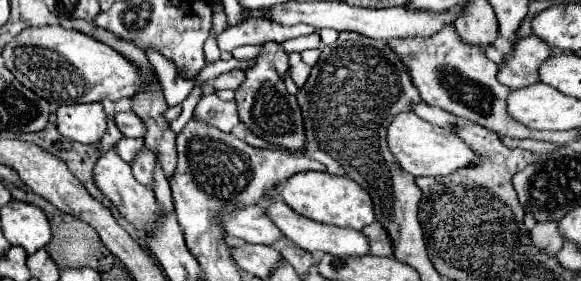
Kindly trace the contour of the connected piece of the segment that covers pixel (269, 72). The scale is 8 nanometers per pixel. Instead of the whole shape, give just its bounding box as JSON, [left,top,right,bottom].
[237,43,305,153]

